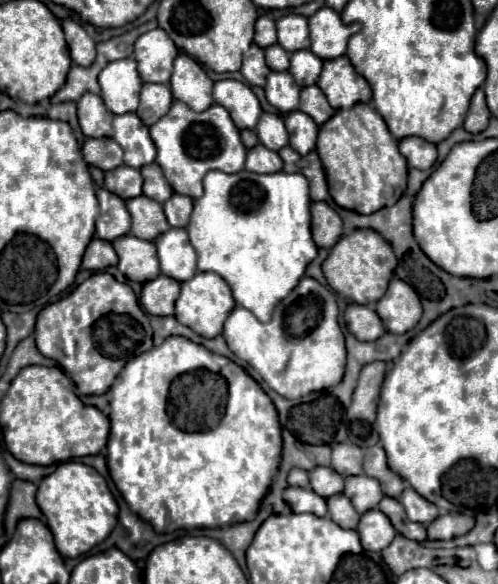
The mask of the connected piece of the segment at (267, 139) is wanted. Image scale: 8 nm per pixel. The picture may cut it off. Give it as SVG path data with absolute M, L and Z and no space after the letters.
M264 112L260 116L260 122L258 122L258 128L256 128L256 134L260 138L260 142L278 152L280 148L284 148L288 144L288 132L286 132L286 126L284 126L284 120L278 116L278 114L268 114Z

